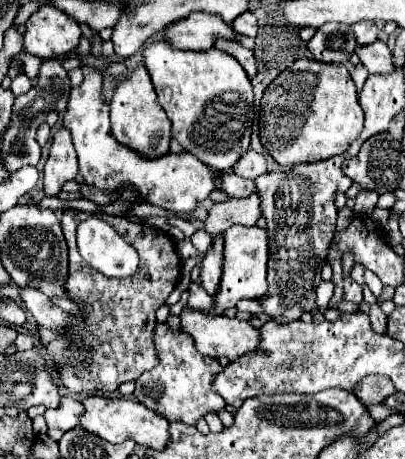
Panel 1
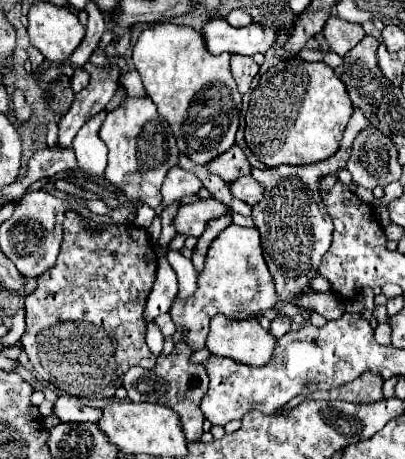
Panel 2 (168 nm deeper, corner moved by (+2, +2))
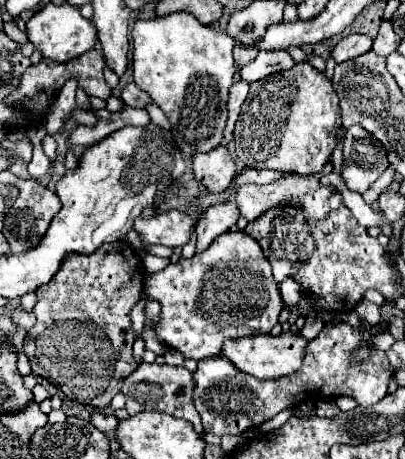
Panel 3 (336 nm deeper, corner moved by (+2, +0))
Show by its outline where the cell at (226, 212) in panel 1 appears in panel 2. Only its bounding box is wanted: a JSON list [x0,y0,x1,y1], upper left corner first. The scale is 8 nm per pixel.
[173,200,229,238]

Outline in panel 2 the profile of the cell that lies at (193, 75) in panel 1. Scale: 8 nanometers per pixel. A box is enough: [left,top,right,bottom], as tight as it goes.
[133,24,241,164]

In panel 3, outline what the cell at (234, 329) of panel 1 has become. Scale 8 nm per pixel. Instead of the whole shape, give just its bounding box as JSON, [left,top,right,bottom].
[221,332,307,380]

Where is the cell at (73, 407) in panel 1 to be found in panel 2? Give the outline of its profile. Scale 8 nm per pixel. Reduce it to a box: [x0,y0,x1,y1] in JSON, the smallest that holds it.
[55,396,103,422]

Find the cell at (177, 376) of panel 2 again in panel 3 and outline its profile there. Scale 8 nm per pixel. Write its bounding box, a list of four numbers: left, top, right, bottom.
[121,362,203,434]

